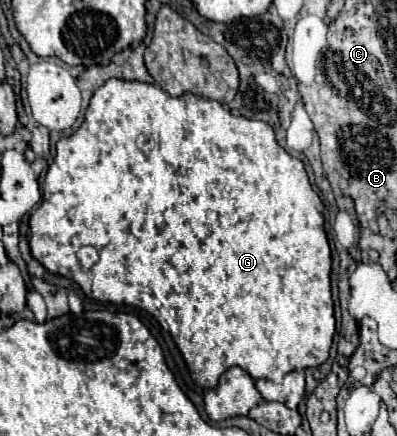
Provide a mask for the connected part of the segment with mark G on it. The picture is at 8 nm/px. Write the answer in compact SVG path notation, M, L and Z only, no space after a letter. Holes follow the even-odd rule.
M108 79L92 93L90 105L84 115L84 123L72 135L62 137L56 143L56 157L46 173L42 187L42 203L30 217L30 233L32 255L48 271L76 281L86 297L134 305L152 313L158 321L164 321L178 349L184 355L192 379L204 389L216 387L220 375L234 365L242 367L252 379L270 379L274 383L280 383L286 373L294 369L318 367L328 359L328 351L336 331L336 319L330 291L332 257L324 233L324 203L312 191L304 163L290 157L276 143L274 131L268 123L246 117L234 117L222 103L214 99L204 99L194 93L170 97L158 85ZM82 245L96 247L100 255L100 259L92 265L90 271L82 271L76 257Z

